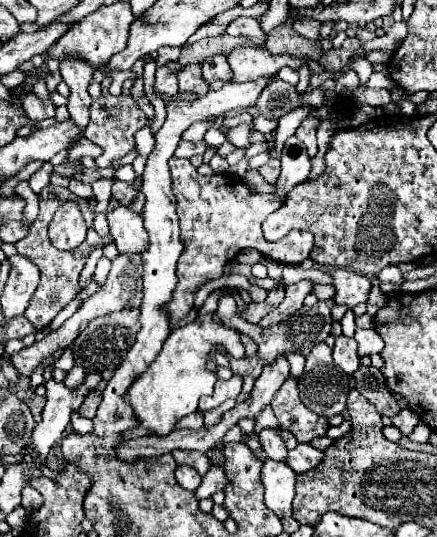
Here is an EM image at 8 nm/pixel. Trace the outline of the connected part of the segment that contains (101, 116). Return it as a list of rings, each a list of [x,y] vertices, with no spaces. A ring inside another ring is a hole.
[[[109,76],[101,82],[103,94],[101,94],[101,98],[93,100],[93,104],[91,104],[91,122],[83,132],[85,138],[89,138],[91,142],[95,142],[97,146],[103,148],[103,154],[95,160],[99,168],[111,168],[113,160],[123,158],[127,152],[135,150],[135,138],[133,138],[135,132],[141,130],[143,126],[147,126],[147,116],[139,110],[139,106],[133,102],[133,98],[129,94],[129,88],[133,86],[133,80],[123,82],[123,92],[119,96],[113,96],[113,94],[107,92],[111,82],[113,80]]]

